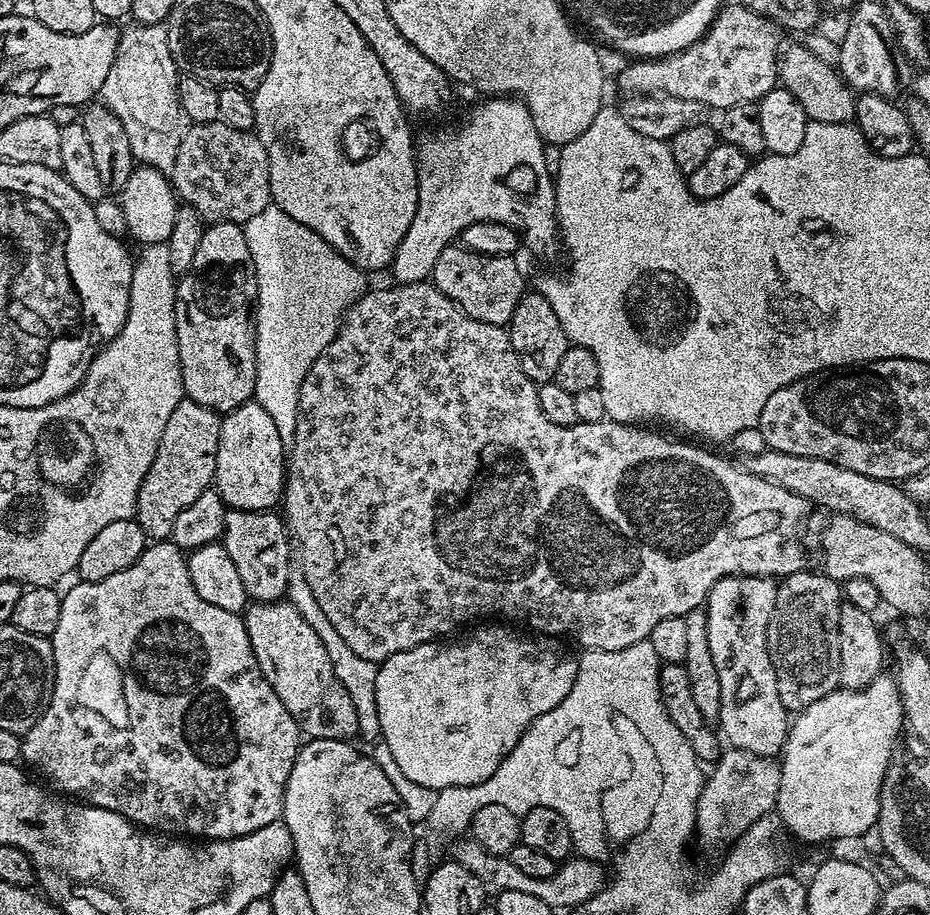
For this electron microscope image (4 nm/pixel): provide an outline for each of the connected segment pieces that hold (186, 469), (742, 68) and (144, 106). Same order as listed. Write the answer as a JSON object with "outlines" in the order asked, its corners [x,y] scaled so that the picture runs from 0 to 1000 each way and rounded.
{"outlines":[[[[199,435],[187,444],[187,452],[183,452],[183,461],[178,461],[178,470],[174,470],[166,505],[161,505],[161,514],[157,514],[157,522],[153,522],[153,531],[148,536],[144,567],[151,572],[160,591],[182,589],[191,562],[196,562],[204,549],[211,548],[213,540],[229,532],[237,461],[233,450],[213,444],[213,439],[208,437]]],[[[794,2],[780,3],[755,43],[738,55],[675,68],[667,79],[667,96],[671,103],[724,105],[767,120],[816,111],[837,92],[839,39],[840,32],[832,23]]],[[[143,25],[143,31],[133,31],[129,36],[129,46],[123,72],[118,72],[118,81],[114,81],[114,90],[105,102],[106,108],[131,133],[135,142],[135,151],[140,151],[140,164],[143,172],[152,180],[169,184],[171,188],[184,189],[187,173],[191,173],[191,160],[196,160],[196,151],[200,151],[204,132],[194,110],[195,78],[189,73],[183,59],[181,33],[176,26]]]]}

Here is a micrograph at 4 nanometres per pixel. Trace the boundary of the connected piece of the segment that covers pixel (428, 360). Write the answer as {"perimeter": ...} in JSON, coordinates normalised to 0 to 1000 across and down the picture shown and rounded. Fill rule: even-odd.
{"perimeter":[[[463,308],[449,310],[426,310],[422,315],[409,315],[405,319],[392,318],[391,322],[384,326],[370,341],[366,350],[366,360],[361,368],[351,378],[351,383],[333,400],[329,413],[325,417],[323,438],[320,439],[320,466],[316,474],[316,483],[308,494],[308,519],[305,522],[305,540],[303,543],[303,567],[312,583],[313,593],[323,602],[320,620],[333,639],[333,646],[338,654],[342,654],[342,662],[355,675],[359,689],[372,701],[372,706],[385,715],[385,719],[410,722],[419,719],[419,715],[428,715],[432,710],[441,710],[451,704],[472,701],[482,697],[495,681],[506,683],[509,680],[520,680],[526,675],[537,675],[542,680],[555,680],[560,678],[565,687],[576,693],[584,693],[589,697],[608,697],[612,695],[623,707],[628,710],[669,710],[673,706],[682,706],[686,702],[697,698],[699,689],[713,680],[715,675],[737,673],[754,663],[760,657],[763,645],[776,632],[782,630],[824,630],[827,632],[842,632],[861,624],[865,616],[865,599],[856,591],[856,585],[860,581],[860,572],[865,568],[865,555],[867,549],[862,543],[854,541],[849,536],[828,527],[824,522],[815,522],[805,516],[803,510],[786,507],[766,494],[759,494],[755,490],[746,490],[742,485],[729,485],[725,481],[717,481],[714,477],[708,477],[703,472],[696,472],[696,467],[685,466],[683,462],[667,463],[663,459],[651,458],[647,461],[634,461],[633,463],[618,462],[613,466],[596,466],[587,452],[583,452],[583,444],[578,444],[578,421],[561,404],[561,396],[557,396],[557,387],[553,387],[553,378],[546,368],[545,357],[528,354],[527,352],[514,352],[502,345],[492,337],[475,317],[471,317]]]}

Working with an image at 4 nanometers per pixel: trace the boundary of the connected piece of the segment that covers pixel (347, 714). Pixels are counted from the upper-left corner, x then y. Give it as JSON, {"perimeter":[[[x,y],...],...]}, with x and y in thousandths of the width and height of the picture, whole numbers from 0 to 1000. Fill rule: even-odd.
{"perimeter":[[[309,655],[289,660],[268,659],[261,675],[273,719],[277,719],[286,745],[303,763],[303,772],[312,776],[312,785],[316,785],[324,801],[338,809],[377,810],[384,803],[385,780],[381,780],[381,767],[376,767],[372,750],[363,745],[363,737],[359,737],[359,728],[351,719],[351,706],[338,693],[338,684],[331,683]]]}

